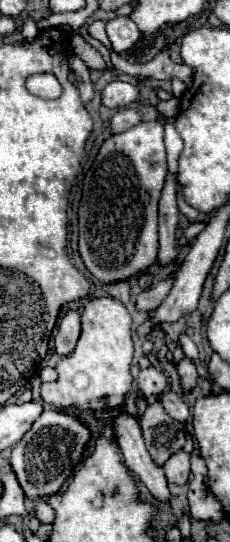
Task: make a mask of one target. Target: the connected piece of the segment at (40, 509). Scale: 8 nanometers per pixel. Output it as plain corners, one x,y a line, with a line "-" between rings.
37,500
35,502
35,512
37,512
37,518
45,524
45,522
53,522
55,520
55,510
47,504
47,502
43,502
43,500

